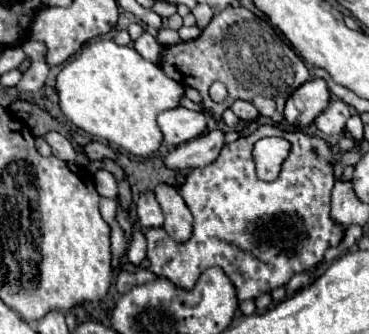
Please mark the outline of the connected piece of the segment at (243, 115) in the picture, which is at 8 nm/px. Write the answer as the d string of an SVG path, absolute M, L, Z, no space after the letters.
M237 100L237 102L233 102L231 110L233 110L243 122L251 122L251 120L255 120L255 118L259 116L257 108L255 108L251 102L245 102L245 100Z

